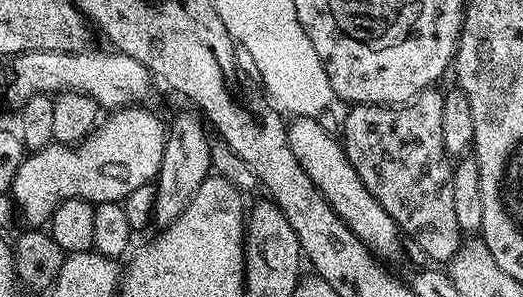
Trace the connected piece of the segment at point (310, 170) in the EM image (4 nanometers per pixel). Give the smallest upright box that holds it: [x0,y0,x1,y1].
[287,118,403,259]

